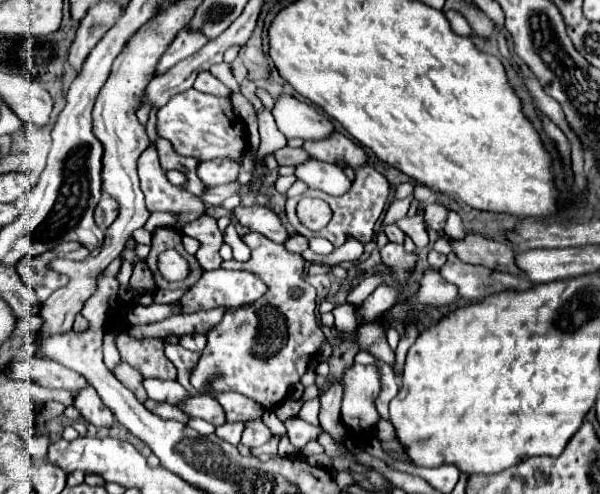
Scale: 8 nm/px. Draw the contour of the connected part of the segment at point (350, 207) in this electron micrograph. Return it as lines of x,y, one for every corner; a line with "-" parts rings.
365,165
365,167
361,167
361,169
355,171
353,187
351,187
343,197
331,197
331,195
327,195
327,193
317,193
317,191
311,191
311,189
307,189
307,191
303,193
303,197
319,197
319,199
323,199
323,201
331,207
333,219
331,219
329,225
323,227
321,231
309,231
307,227
301,225
301,221
297,219
297,213
295,213
295,207
297,207
299,197
287,199
287,219
289,219
289,223
291,223
301,235
305,235
307,239
311,239
311,237
325,237
325,239
329,239
335,247
341,247
349,235
355,237
355,239
359,239
361,243
369,243
369,241
373,239
373,227
375,227
375,223
377,223
377,219
379,219
379,215
381,215
381,211
383,211
383,205
385,205
385,201
387,201
387,197
389,197
389,183
387,183
387,179
385,179
381,173
377,173
371,165

